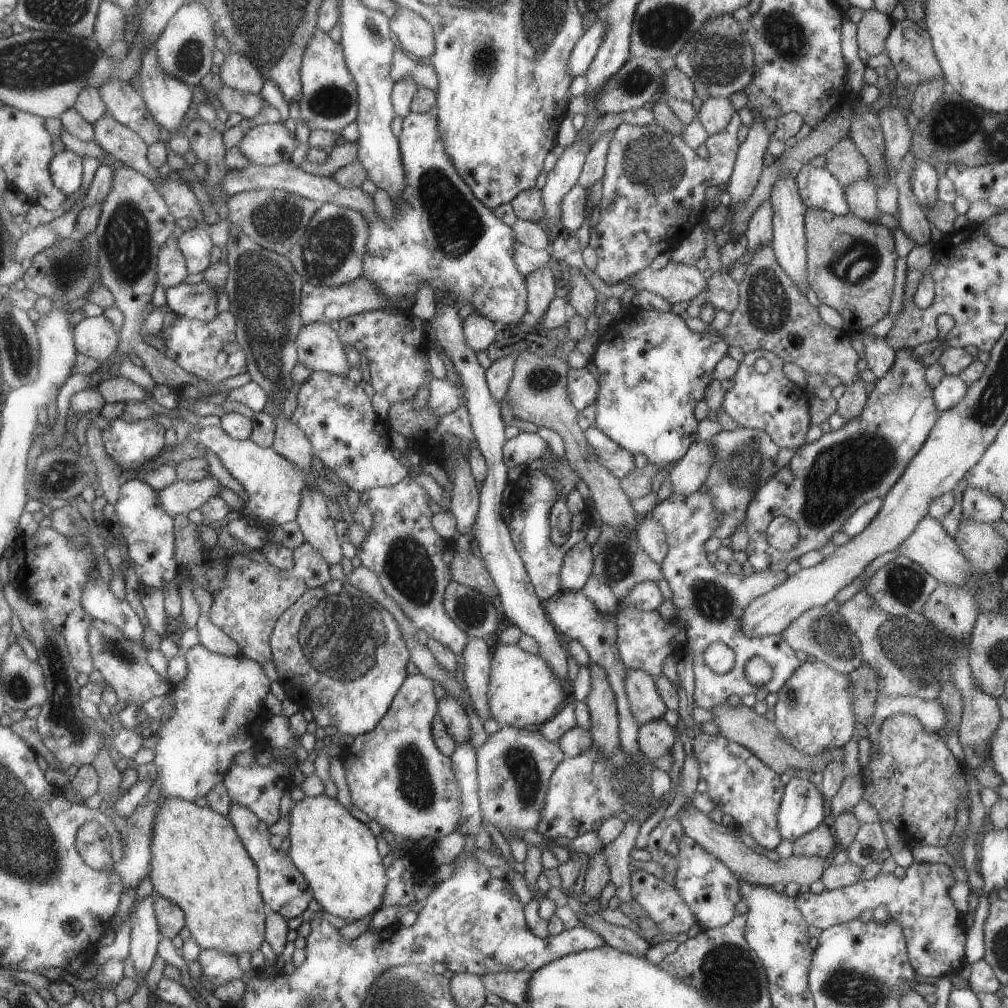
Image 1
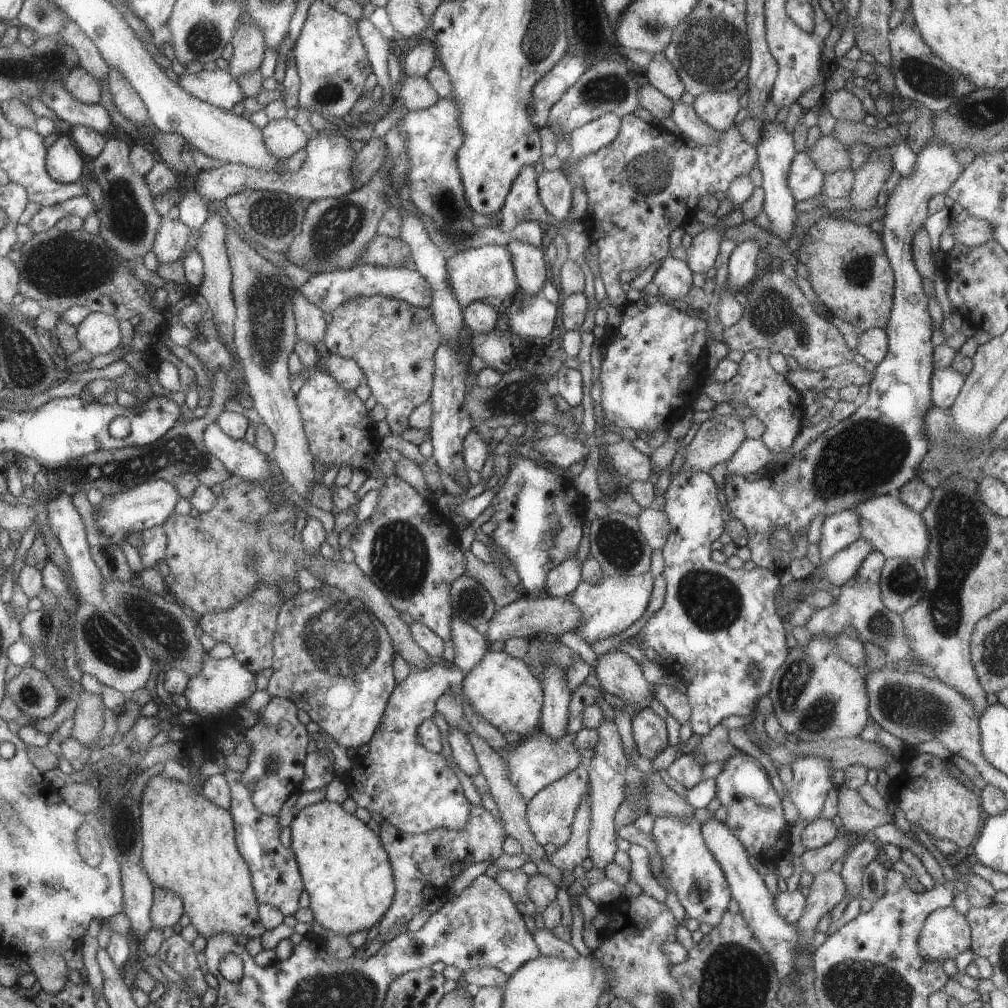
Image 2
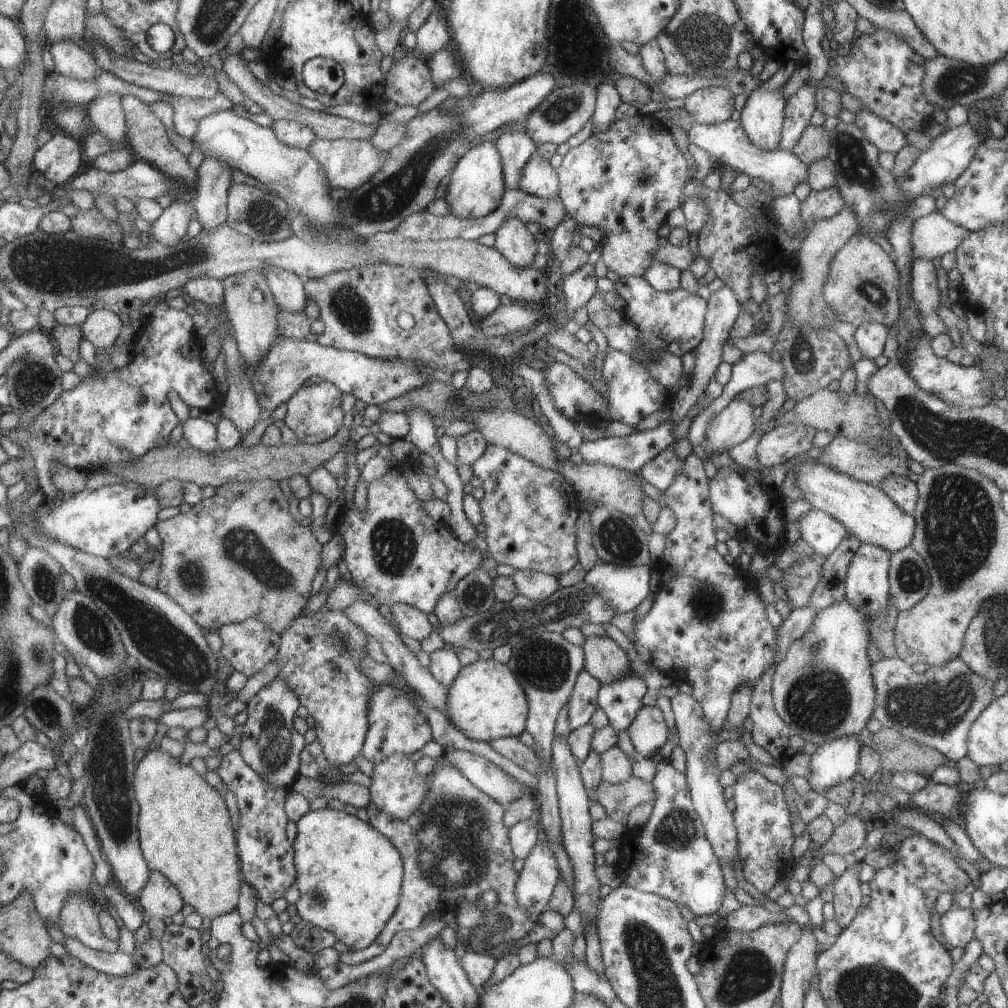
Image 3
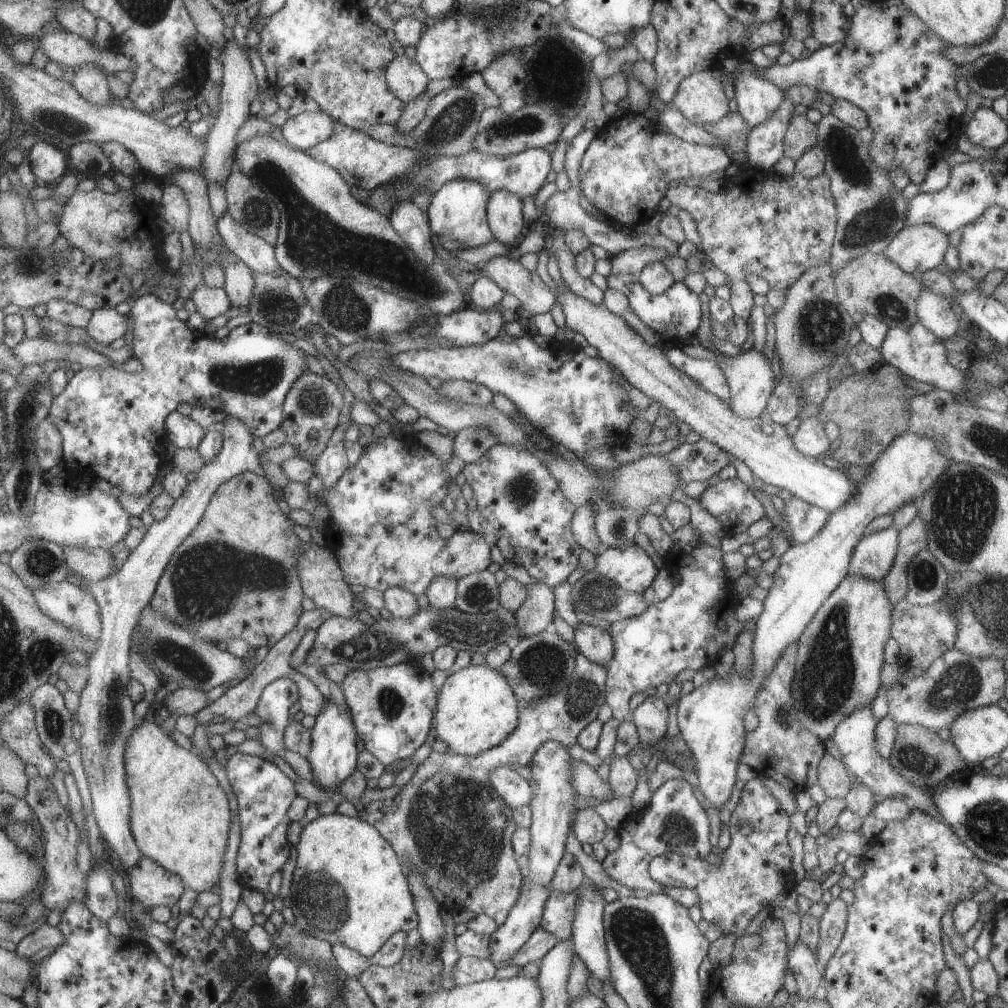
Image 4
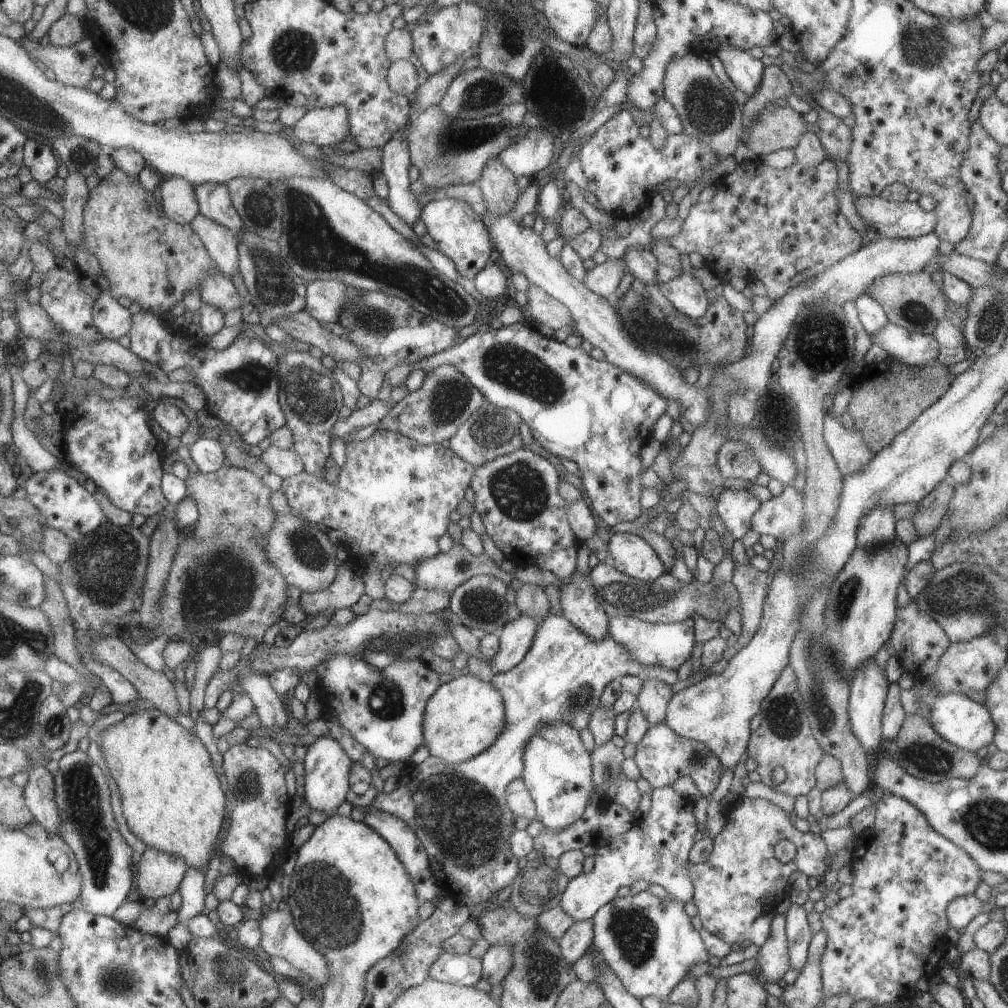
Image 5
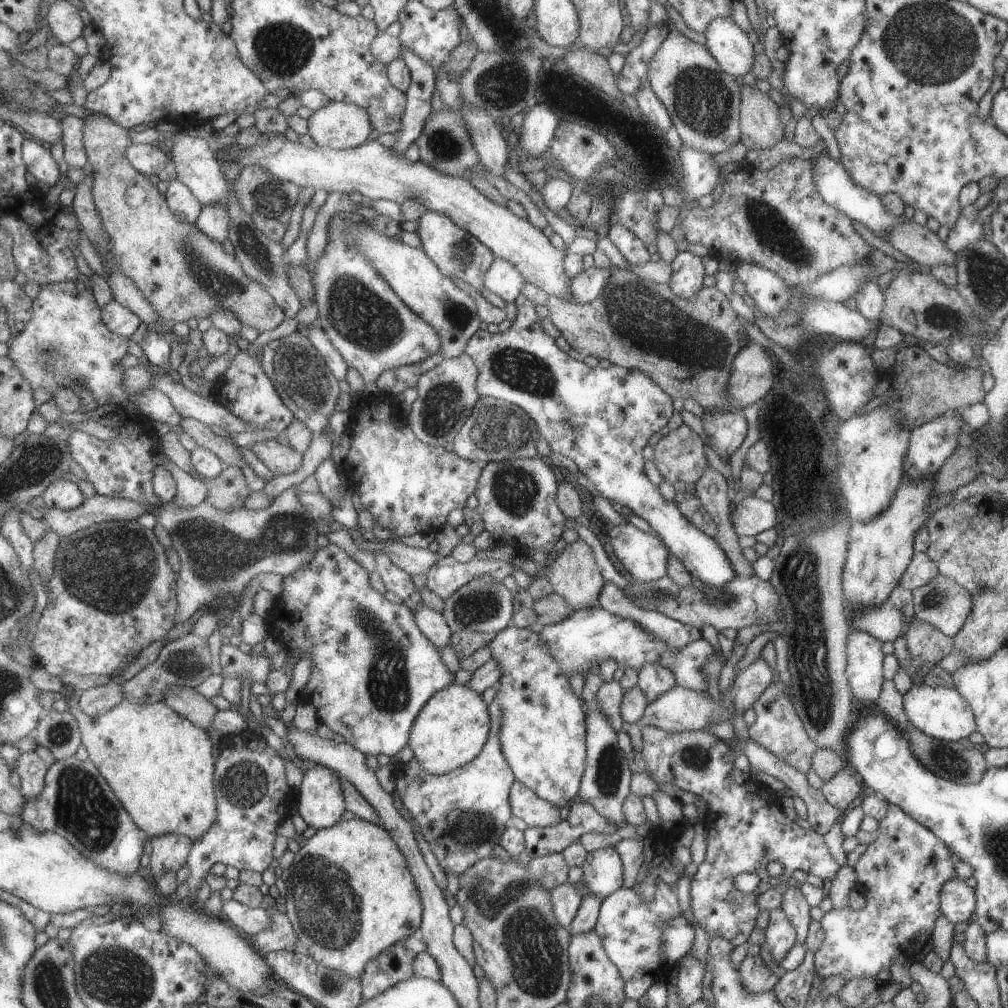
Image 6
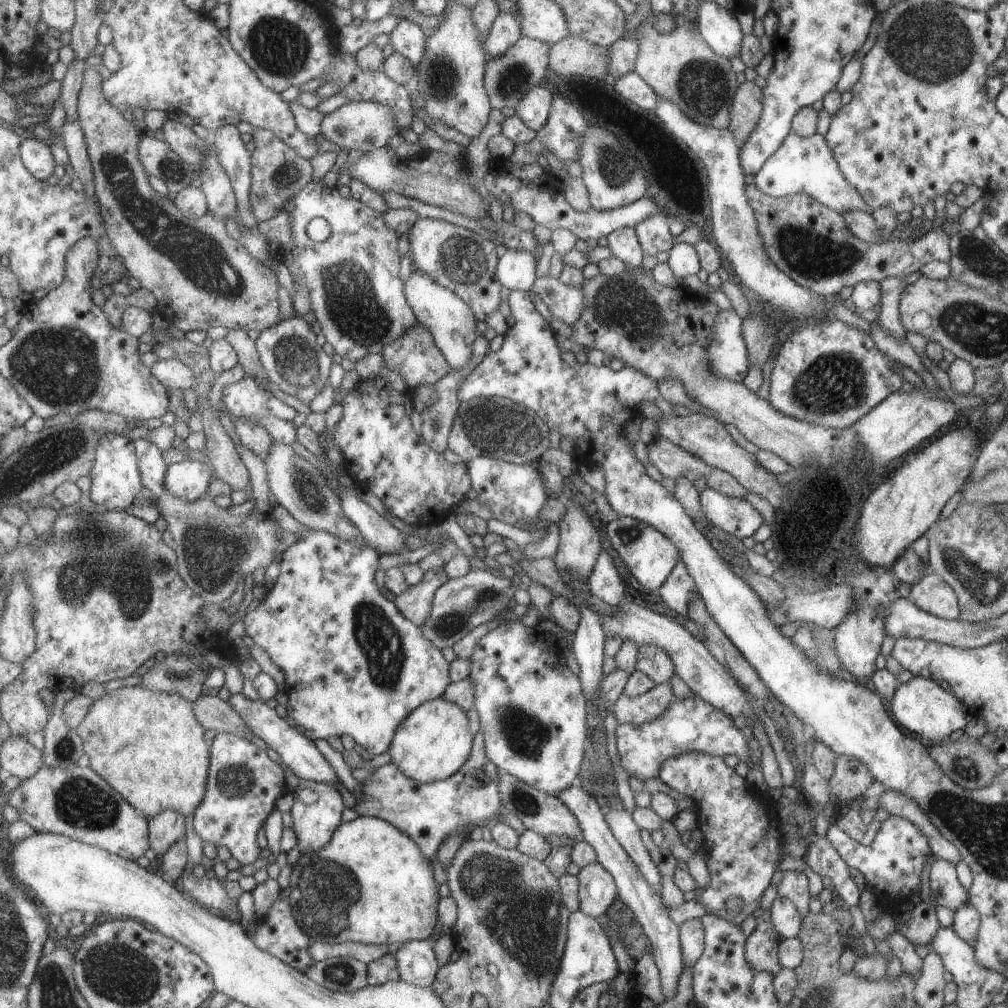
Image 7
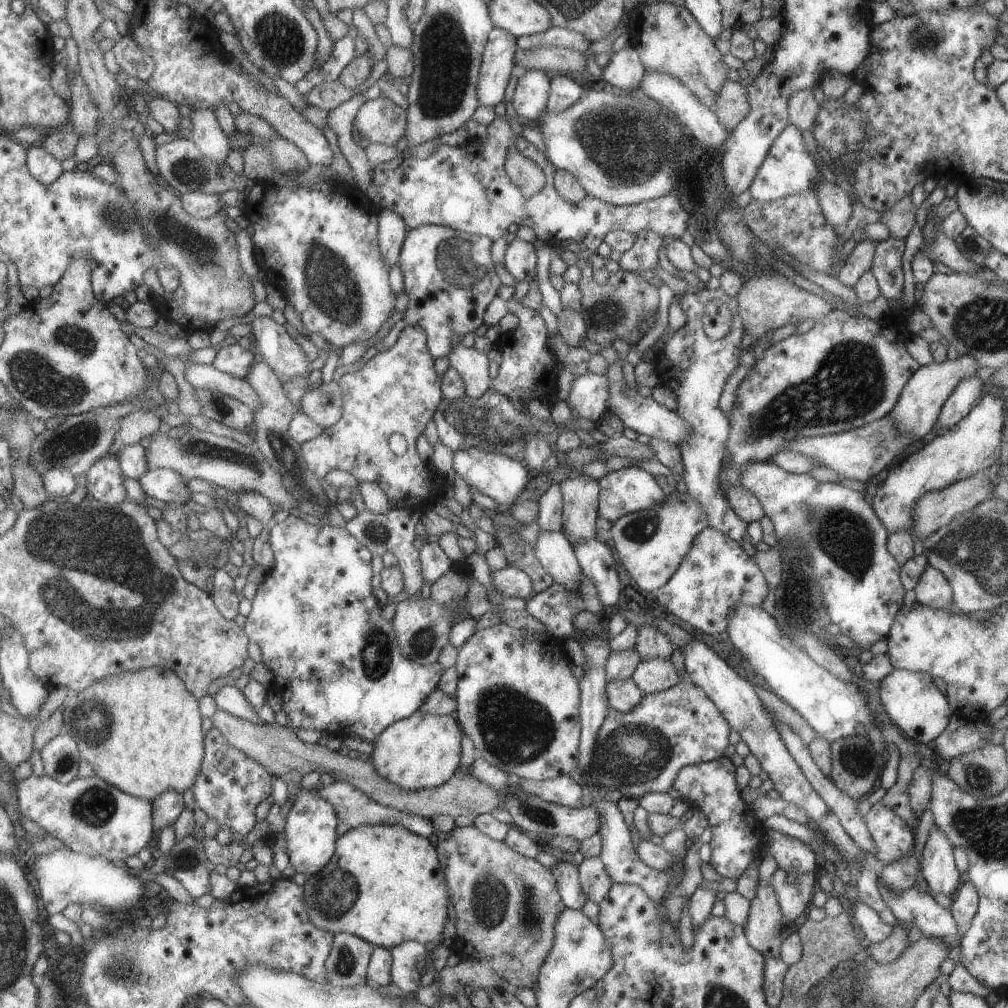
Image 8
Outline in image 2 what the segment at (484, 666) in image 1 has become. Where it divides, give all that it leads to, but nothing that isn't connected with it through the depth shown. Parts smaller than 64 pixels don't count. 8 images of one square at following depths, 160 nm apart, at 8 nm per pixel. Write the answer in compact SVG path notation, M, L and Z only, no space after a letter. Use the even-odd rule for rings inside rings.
M450 615L450 641L452 642L453 659L464 676L475 663L488 651L487 642L467 621Z

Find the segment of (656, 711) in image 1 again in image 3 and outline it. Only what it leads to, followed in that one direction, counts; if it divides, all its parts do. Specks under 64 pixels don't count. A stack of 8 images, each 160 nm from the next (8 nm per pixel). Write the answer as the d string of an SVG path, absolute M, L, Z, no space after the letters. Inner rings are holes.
M607 635L585 637L580 646L584 652L584 669L600 684L609 684L631 670L627 654Z

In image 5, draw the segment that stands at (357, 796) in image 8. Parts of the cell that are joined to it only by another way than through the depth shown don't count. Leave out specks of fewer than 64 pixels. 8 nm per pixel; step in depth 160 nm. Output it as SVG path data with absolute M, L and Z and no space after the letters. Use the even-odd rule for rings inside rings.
M549 613L545 615L542 618L542 621L536 626L535 634L533 635L531 646L529 647L527 654L524 654L524 657L511 670L504 673L497 673L496 675L494 674L490 679L490 685L498 691L499 696L503 701L505 719L504 729L501 730L499 736L497 736L497 738L491 743L491 746L488 746L487 749L483 750L483 752L479 753L477 756L454 765L448 765L447 763L440 761L438 758L431 757L429 755L419 764L407 764L402 768L401 778L399 779L397 788L394 788L390 793L377 793L371 805L359 808L355 808L355 806L353 806L349 817L351 817L354 821L362 821L364 812L369 807L375 807L387 814L392 814L397 818L403 819L403 822L406 822L407 826L409 826L411 830L415 831L417 838L421 841L429 860L429 864L431 864L431 870L433 870L435 878L439 879L436 884L439 886L439 889L442 890L443 894L445 894L445 897L452 898L455 902L465 905L467 908L475 906L475 904L481 904L481 902L489 898L491 892L499 892L499 890L511 883L519 870L517 868L518 858L515 858L515 855L511 852L509 846L509 836L511 836L511 833L515 830L513 828L513 819L515 816L507 806L505 789L509 782L521 776L522 748L527 742L527 739L538 729L538 726L541 726L543 723L549 721L554 721L555 719L563 719L564 721L567 721L577 732L579 732L582 728L587 726L591 712L595 710L595 707L600 705L600 694L603 687L611 679L620 678L625 674L635 676L635 678L639 678L641 681L647 679L659 679L669 685L677 682L676 670L666 669L660 664L640 665L623 645L620 645L618 642L615 642L615 639L612 639L611 635L607 634L600 639L592 639L589 638L581 629L576 629L576 626L573 626L571 622L562 615L562 613Z

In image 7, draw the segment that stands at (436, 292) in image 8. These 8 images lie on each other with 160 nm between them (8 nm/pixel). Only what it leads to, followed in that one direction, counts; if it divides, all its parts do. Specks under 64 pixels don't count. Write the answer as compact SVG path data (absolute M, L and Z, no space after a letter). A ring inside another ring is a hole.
M418 218L406 233L411 270L418 269L466 302L476 321L484 320L488 314L498 310L501 285L496 277L496 262L500 253L491 242L441 219ZM419 322L402 327L400 336L389 344L383 345L378 353L382 356L385 364L394 370L394 373L402 376L409 388L414 389L419 384L434 385L437 380L450 371L450 366L441 351L435 346L429 329Z

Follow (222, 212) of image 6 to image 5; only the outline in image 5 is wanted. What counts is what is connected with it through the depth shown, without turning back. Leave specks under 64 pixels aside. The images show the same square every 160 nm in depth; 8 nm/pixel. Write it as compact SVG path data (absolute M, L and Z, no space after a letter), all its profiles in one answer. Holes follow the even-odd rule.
M201 213L190 222L190 227L201 239L216 268L229 278L238 269L236 238L231 231L203 216Z

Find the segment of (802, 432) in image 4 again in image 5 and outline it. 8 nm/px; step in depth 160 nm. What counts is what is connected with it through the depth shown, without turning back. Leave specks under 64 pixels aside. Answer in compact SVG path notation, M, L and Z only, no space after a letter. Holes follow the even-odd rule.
M828 410L824 415L822 435L843 479L859 473L877 454L863 442L853 425L845 428Z

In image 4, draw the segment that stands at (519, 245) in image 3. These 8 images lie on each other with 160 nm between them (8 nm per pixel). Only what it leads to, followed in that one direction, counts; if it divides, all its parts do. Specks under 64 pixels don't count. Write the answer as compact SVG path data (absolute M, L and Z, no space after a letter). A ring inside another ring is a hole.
M495 190L489 194L486 214L493 240L511 249L519 246L527 229L521 209L522 200L507 190Z

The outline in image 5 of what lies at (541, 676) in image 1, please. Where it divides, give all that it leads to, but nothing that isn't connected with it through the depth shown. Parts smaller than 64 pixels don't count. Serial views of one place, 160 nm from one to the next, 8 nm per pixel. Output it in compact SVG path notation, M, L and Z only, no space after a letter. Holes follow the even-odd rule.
M465 671L453 678L427 699L422 720L422 745L431 757L448 765L465 762L491 746L504 729L503 701L490 683L484 683Z

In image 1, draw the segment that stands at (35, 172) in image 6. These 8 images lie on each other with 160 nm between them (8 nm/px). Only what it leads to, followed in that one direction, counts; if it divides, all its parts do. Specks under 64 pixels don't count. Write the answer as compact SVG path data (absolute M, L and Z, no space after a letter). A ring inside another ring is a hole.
M63 149L57 154L50 154L48 174L51 182L69 196L81 184L81 157L73 151Z

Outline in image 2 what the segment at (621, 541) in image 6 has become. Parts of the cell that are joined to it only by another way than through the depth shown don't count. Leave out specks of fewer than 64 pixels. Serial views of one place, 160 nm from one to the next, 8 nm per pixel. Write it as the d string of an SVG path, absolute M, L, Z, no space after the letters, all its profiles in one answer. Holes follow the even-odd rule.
M649 571L630 577L603 575L594 583L581 579L575 590L569 594L571 603L582 614L582 621L578 628L573 631L579 631L580 635L588 642L588 645L594 640L618 634L643 614L647 602L649 602L652 579L653 577Z

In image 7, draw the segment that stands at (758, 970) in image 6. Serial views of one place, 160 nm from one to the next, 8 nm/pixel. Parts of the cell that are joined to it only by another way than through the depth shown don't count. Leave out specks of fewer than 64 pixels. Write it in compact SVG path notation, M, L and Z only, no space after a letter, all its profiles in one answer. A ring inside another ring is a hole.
M768 919L757 920L752 932L746 937L744 955L746 961L757 970L774 974L782 967L777 949L781 941Z

